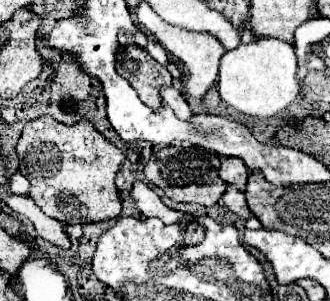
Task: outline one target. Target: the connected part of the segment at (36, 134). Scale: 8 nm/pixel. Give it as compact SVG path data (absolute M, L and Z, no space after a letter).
M50 115L32 119L22 129L16 153L20 159L20 173L30 181L28 197L34 199L44 215L60 223L110 221L120 215L122 203L114 179L126 155L104 139L88 121L68 127Z

